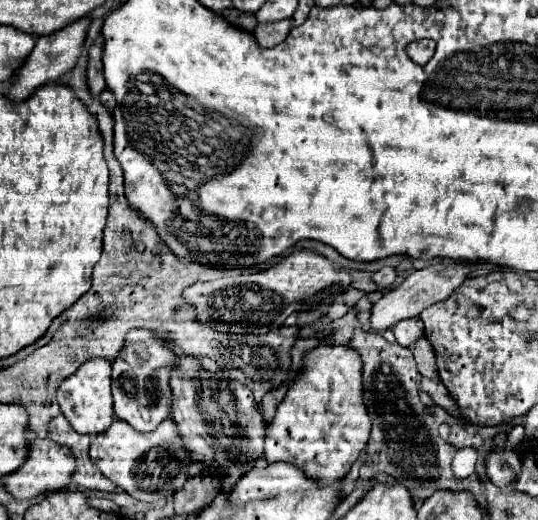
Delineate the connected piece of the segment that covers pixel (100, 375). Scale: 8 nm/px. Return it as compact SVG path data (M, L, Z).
M90 359L74 375L64 379L56 391L60 411L76 433L102 433L114 421L112 395L110 395L110 367L108 359Z

